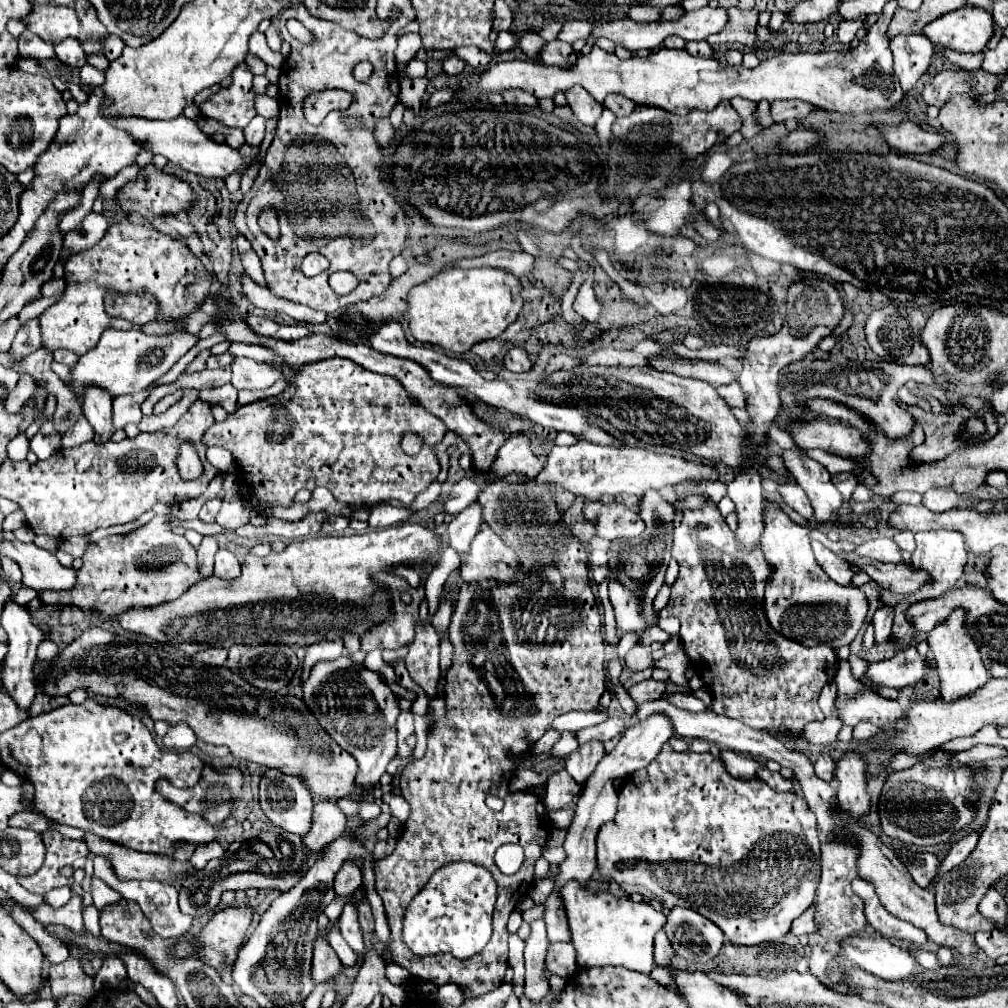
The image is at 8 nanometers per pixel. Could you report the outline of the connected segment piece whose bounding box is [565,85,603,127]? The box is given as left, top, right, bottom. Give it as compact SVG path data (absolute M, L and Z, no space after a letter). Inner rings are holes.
M579 85L571 87L571 89L565 93L565 97L567 97L567 103L571 105L575 117L577 117L583 125L593 127L593 125L597 123L597 119L601 117L603 105L597 103L583 87L579 87Z

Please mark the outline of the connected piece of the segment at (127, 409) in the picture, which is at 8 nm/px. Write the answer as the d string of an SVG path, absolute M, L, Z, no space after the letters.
M139 391L131 395L121 395L113 399L113 427L123 429L127 423L141 421L141 403L147 399L149 391Z

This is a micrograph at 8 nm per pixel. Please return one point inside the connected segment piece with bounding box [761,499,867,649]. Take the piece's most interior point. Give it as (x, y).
(800, 602)

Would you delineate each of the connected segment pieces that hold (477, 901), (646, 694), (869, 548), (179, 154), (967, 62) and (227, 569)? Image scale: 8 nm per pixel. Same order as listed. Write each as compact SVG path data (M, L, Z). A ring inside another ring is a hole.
M455 861L437 869L423 889L425 891L417 893L405 909L401 929L403 943L415 955L451 953L457 959L469 959L479 953L491 939L491 915L497 899L497 885L491 873L471 861ZM427 891L433 895L433 903L427 905L425 913L423 903L427 903Z
M647 679L647 681L641 681L641 683L633 685L631 689L627 689L627 693L631 695L631 699L635 703L645 703L645 701L661 699L661 693L665 693L665 687L667 687L667 683L663 683L663 681Z
M873 537L873 539L857 545L853 549L853 553L859 557L869 557L869 559L881 561L881 563L903 561L899 547L893 543L893 539L887 539L887 537Z
M179 115L169 121L151 121L145 117L109 117L109 123L117 129L125 129L137 143L143 145L153 155L163 155L169 163L181 165L185 171L203 175L203 177L219 177L225 179L235 171L247 171L245 159L239 155L237 149L231 149L227 143L217 143L213 137L203 133L193 119Z
M939 49L939 51L943 51L943 55L945 55L945 59L949 63L959 65L959 67L963 67L967 71L973 71L973 69L981 67L981 63L983 63L983 53L975 53L975 55L969 53L969 55L965 55L965 53L951 53L951 51L945 51L945 49Z
M219 549L215 555L215 575L223 577L223 579L231 579L231 577L239 577L239 561L237 557L227 551L227 549Z

